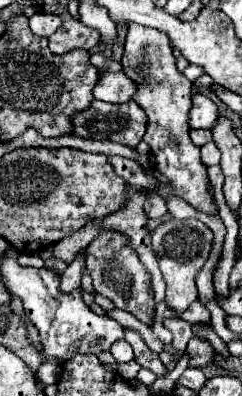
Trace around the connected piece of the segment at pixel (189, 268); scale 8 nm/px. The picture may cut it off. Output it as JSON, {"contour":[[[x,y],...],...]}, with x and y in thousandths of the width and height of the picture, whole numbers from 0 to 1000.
{"contour":[[[702,556],[661,566],[628,586],[628,626],[645,636],[661,687],[686,712],[686,763],[711,783],[760,788],[802,758],[818,758],[818,732],[802,717],[802,697],[851,662],[876,626],[876,581],[826,556]]]}

